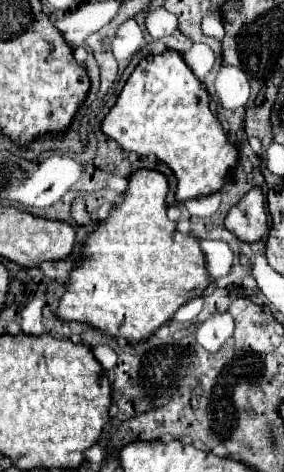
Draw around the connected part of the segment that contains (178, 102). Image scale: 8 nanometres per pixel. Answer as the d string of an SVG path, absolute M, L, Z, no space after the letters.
M172 49L164 51L162 55L146 57L138 63L138 67L128 77L122 93L118 95L116 105L102 121L102 131L110 139L116 139L124 151L132 151L138 155L156 155L160 161L164 161L178 179L176 201L180 203L222 191L232 169L238 165L238 149L228 141L220 119L216 117L216 113L212 113L208 91L186 65L182 55Z

